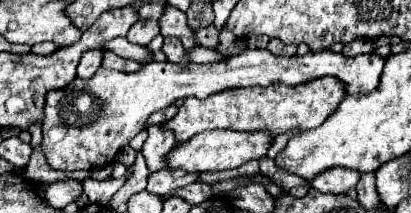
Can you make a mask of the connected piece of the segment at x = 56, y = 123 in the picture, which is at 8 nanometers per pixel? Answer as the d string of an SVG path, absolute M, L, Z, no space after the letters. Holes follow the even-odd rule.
M244 49L240 55L226 57L216 63L146 63L136 73L122 73L100 69L92 79L82 81L74 79L70 85L62 89L50 91L46 95L44 107L44 123L42 123L42 151L52 169L74 171L74 169L94 169L110 165L116 155L130 143L130 139L146 127L148 117L154 111L174 105L178 99L198 97L206 99L218 91L234 89L234 87L250 87L262 85L268 87L272 83L284 85L302 85L314 81L318 77L338 77L346 83L346 93L368 93L374 91L380 83L380 75L384 71L386 59L370 53L344 57L334 51L306 53L304 57L276 57L268 49ZM320 71L320 73L312 73Z

